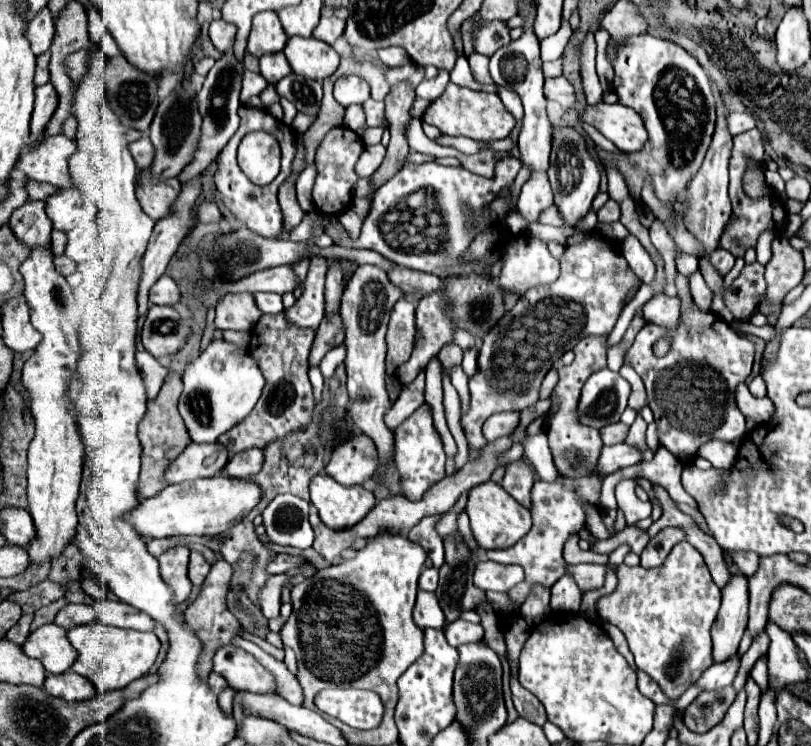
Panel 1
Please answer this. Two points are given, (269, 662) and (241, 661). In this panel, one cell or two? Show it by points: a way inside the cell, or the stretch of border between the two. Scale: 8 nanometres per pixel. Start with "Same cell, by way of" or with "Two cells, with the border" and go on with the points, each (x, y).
Two cells, with the border (231, 643), (233, 646), (238, 646), (239, 648), (242, 648), (243, 650), (250, 652), (269, 672), (271, 672), (275, 679), (276, 693)

